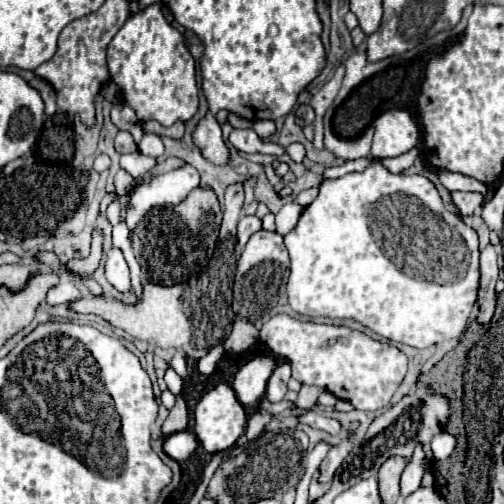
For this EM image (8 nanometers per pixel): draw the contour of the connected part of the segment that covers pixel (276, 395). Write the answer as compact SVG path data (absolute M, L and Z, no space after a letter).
M281 362L273 370L271 378L267 380L265 396L270 402L281 402L285 398L285 394L288 391L287 383L289 382L289 378L291 378L291 368L289 368L287 362Z

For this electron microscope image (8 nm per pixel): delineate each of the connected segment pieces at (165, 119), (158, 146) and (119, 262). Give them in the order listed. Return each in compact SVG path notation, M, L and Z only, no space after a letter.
M153 4L141 10L139 14L131 16L123 24L123 28L111 40L111 46L107 50L107 64L109 64L111 80L119 86L123 94L123 102L135 110L141 122L157 120L163 126L173 126L177 120L189 122L199 112L199 88L195 80L195 60L191 52L187 50L181 32L165 22L161 4Z
M145 134L143 140L139 142L139 152L145 154L145 156L153 156L153 158L159 158L165 154L165 146L163 146L163 140L155 134Z
M117 248L109 250L109 254L107 254L107 264L105 264L105 276L107 276L107 280L109 280L119 292L129 290L129 286L131 286L131 282L129 282L129 266L127 266L121 250L117 250Z

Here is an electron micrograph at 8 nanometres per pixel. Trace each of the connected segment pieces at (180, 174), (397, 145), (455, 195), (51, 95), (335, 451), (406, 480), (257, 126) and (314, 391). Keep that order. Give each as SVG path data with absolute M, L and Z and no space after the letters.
M186 163L173 170L171 174L161 174L157 178L153 178L149 184L131 188L131 192L129 192L131 208L127 212L129 230L133 230L135 224L153 206L179 204L197 186L199 186L199 173L193 166Z
M389 110L375 120L371 156L393 158L409 152L419 142L419 124L411 110Z
M451 192L451 200L455 204L457 216L471 216L477 208L483 206L483 196L475 192Z
M35 76L29 84L33 84L33 88L37 88L37 90L41 92L41 98L43 98L43 102L45 102L47 114L53 114L53 112L55 112L55 90L53 90L53 86L51 86L49 82L37 78L37 76Z
M345 440L345 442L341 442L341 444L337 444L329 450L329 454L325 456L325 460L321 462L321 468L319 468L319 482L321 484L331 482L335 470L341 466L341 462L345 460L345 456L349 452L351 452L351 442L349 440Z
M417 448L417 452L413 454L413 460L407 464L407 468L401 476L401 496L403 498L411 496L419 488L425 472L427 472L425 470L425 454L421 452L421 448Z
M257 120L255 124L253 124L253 130L259 134L259 138L263 138L263 140L269 140L273 134L275 134L275 122L273 120Z
M303 386L303 388L299 390L297 406L301 406L301 408L309 408L309 406L313 406L313 404L317 402L319 394L321 394L321 388L319 388L319 386Z

